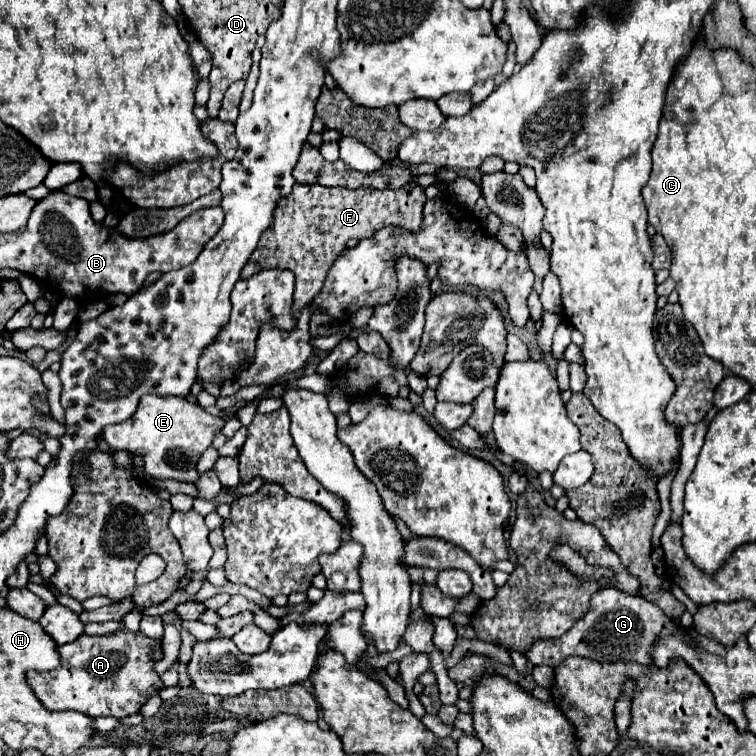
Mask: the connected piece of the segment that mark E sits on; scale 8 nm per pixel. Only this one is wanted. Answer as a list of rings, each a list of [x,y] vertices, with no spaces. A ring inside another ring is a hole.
[[[146,394],[140,398],[138,410],[132,416],[132,420],[104,428],[102,438],[108,442],[112,452],[128,450],[140,456],[144,460],[144,472],[150,474],[152,478],[158,480],[174,478],[180,482],[194,484],[200,478],[196,464],[202,452],[212,444],[216,432],[224,428],[224,424],[226,418],[212,416],[210,412],[200,408],[196,402],[190,402],[188,398]]]

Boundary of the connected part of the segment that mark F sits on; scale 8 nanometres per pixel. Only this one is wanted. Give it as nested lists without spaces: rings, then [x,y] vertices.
[[[294,184],[290,196],[280,200],[274,222],[264,236],[252,260],[242,268],[242,278],[250,278],[264,268],[288,268],[296,274],[296,318],[300,308],[320,294],[328,270],[334,260],[346,250],[350,238],[368,238],[376,230],[398,224],[404,230],[418,232],[422,226],[422,208],[426,202],[424,188],[404,186],[398,190],[374,190],[374,188],[330,188],[322,184]]]

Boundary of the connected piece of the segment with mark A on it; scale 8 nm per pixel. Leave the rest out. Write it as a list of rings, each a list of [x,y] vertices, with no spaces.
[[[120,628],[108,636],[82,634],[74,642],[58,646],[58,652],[62,658],[60,668],[52,672],[28,672],[28,684],[32,686],[38,700],[48,710],[76,710],[92,718],[98,718],[94,714],[120,714],[116,718],[124,718],[124,716],[136,714],[144,706],[146,700],[150,700],[154,694],[162,690],[162,678],[158,672],[154,672],[156,660],[152,658],[152,652],[160,652],[160,650],[162,650],[160,638],[156,640],[148,638],[142,632],[134,634],[128,628]]]

